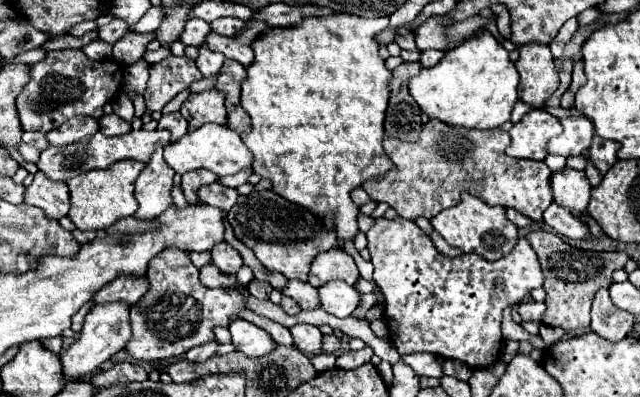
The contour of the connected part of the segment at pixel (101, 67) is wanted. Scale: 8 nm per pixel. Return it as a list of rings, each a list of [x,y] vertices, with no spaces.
[[[66,48],[48,52],[42,62],[36,62],[30,70],[30,82],[18,96],[18,116],[22,130],[38,130],[42,134],[58,128],[72,116],[100,118],[104,114],[104,104],[120,90],[122,70],[118,62],[90,60],[82,50]]]

